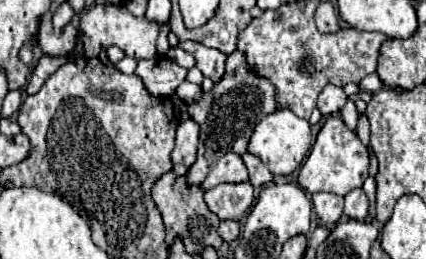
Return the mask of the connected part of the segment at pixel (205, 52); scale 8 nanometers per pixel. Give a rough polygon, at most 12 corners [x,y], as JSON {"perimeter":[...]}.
{"perimeter":[[203,43],[179,47],[195,57],[197,69],[215,83],[223,77],[225,53]]}

